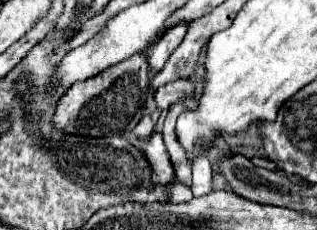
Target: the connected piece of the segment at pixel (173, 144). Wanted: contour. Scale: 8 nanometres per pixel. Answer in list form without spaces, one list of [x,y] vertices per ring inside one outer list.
[[[188,99],[188,101],[178,101],[176,105],[172,105],[168,109],[168,117],[164,121],[164,129],[162,129],[162,135],[164,135],[164,145],[168,149],[168,155],[170,155],[170,161],[172,161],[172,167],[174,167],[174,175],[180,183],[192,187],[192,161],[188,159],[184,147],[180,145],[178,137],[176,137],[176,119],[180,113],[184,111],[194,111],[196,109],[196,101],[194,99]]]

